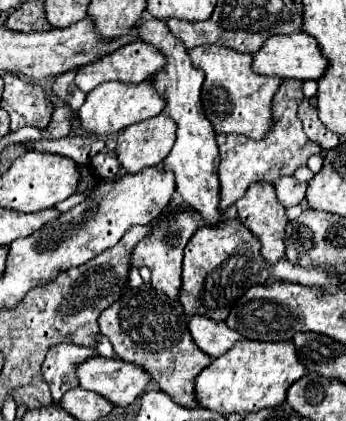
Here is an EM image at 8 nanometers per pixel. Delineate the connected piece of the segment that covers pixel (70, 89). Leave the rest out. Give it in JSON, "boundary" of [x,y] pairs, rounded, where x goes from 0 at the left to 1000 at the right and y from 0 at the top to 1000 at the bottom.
{"boundary":[[[214,169],[179,173],[156,197],[156,221],[173,230],[208,264],[225,264],[249,235],[249,226],[214,202]]]}

